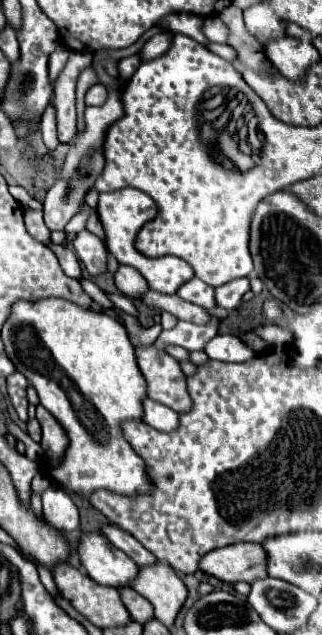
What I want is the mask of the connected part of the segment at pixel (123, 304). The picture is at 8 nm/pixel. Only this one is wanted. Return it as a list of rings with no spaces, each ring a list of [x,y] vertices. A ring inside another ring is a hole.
[[[106,293],[106,297],[114,303],[114,307],[116,307],[116,309],[126,311],[128,315],[136,315],[136,307],[130,303],[130,299],[128,299],[128,297],[124,297],[124,295],[120,295],[120,293]]]

